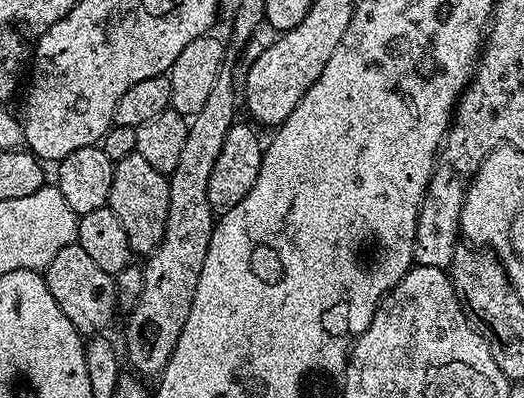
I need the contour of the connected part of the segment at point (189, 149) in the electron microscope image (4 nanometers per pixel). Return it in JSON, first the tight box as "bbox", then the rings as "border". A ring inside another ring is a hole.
{"bbox":[123,69,239,376],"border":[[[223,69],[219,77],[215,77],[215,85],[211,85],[211,93],[207,101],[203,101],[203,109],[199,109],[199,113],[188,120],[189,132],[187,141],[183,141],[179,165],[168,172],[169,212],[165,222],[165,236],[152,255],[144,260],[141,293],[132,304],[133,312],[130,313],[129,324],[125,327],[123,355],[128,366],[130,363],[134,367],[130,368],[138,376],[160,376],[179,341],[179,333],[183,333],[183,325],[187,325],[187,313],[191,313],[191,301],[195,301],[195,285],[199,285],[199,273],[203,273],[203,260],[207,258],[207,245],[211,245],[215,226],[215,212],[207,197],[207,181],[211,179],[211,169],[215,169],[215,161],[219,161],[219,153],[223,153],[223,141],[227,141],[227,133],[238,118],[237,107],[239,111],[238,88],[237,91],[233,88],[233,75],[229,69]]]}

